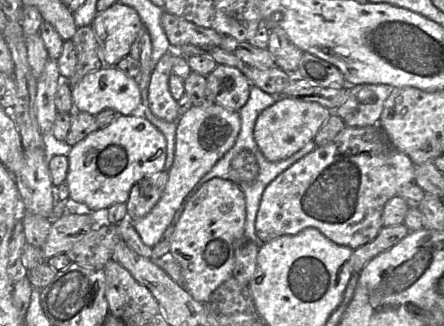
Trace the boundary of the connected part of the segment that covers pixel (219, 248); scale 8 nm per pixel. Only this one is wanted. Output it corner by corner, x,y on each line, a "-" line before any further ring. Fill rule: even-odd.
212,178
187,202
171,236
170,254
181,266
183,287
197,302
207,303
212,292
232,277
235,241
244,236
245,220
244,194
230,180

